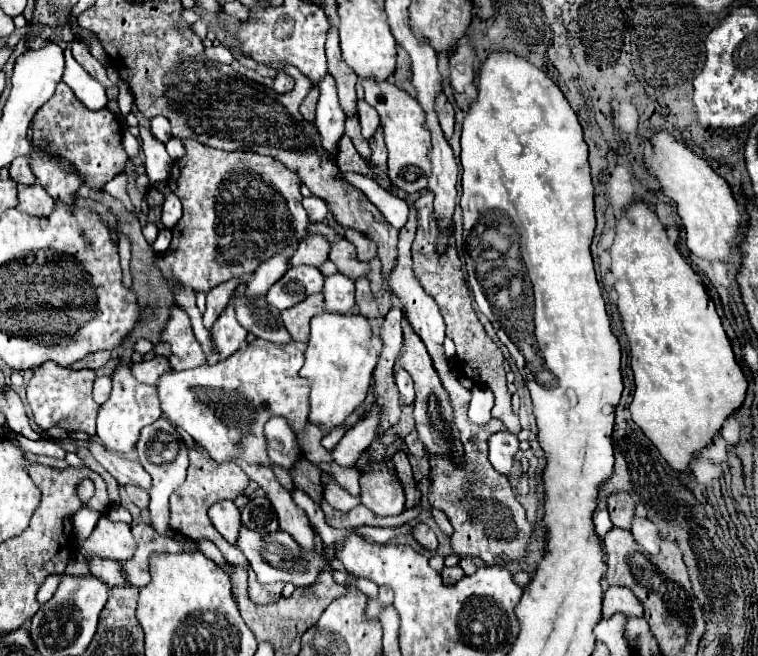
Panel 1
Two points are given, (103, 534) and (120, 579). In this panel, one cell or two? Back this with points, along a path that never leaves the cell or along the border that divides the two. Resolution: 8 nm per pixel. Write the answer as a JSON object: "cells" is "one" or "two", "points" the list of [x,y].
{"cells":"two","points":[[87,558],[92,557],[92,555],[94,554],[95,556],[103,557],[104,559],[111,559],[122,562]]}

